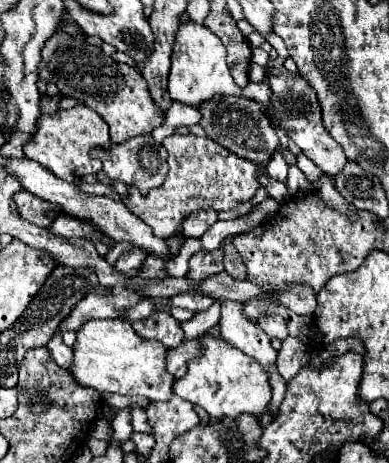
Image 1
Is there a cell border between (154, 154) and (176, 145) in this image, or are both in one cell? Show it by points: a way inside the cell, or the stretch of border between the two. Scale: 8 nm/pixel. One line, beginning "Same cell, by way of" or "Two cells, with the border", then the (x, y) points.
Two cells, with the border (149, 194), (150, 190), (162, 186), (169, 170), (169, 166), (167, 163), (168, 153), (164, 146), (162, 146), (162, 143)

